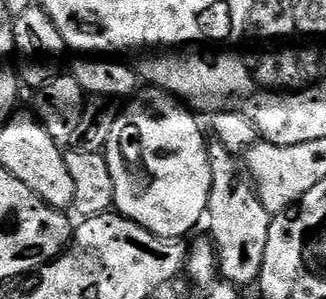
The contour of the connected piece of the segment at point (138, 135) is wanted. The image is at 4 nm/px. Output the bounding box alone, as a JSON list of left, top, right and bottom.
[106,98,212,239]

